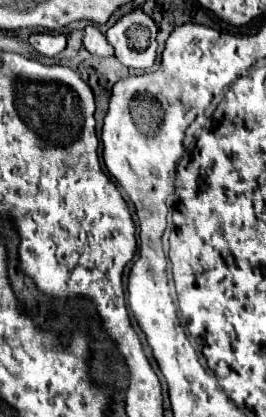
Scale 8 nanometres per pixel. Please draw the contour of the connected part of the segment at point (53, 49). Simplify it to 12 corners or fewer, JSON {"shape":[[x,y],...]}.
{"shape":[[37,32],[29,44],[43,56],[57,56],[67,46],[65,34]]}

